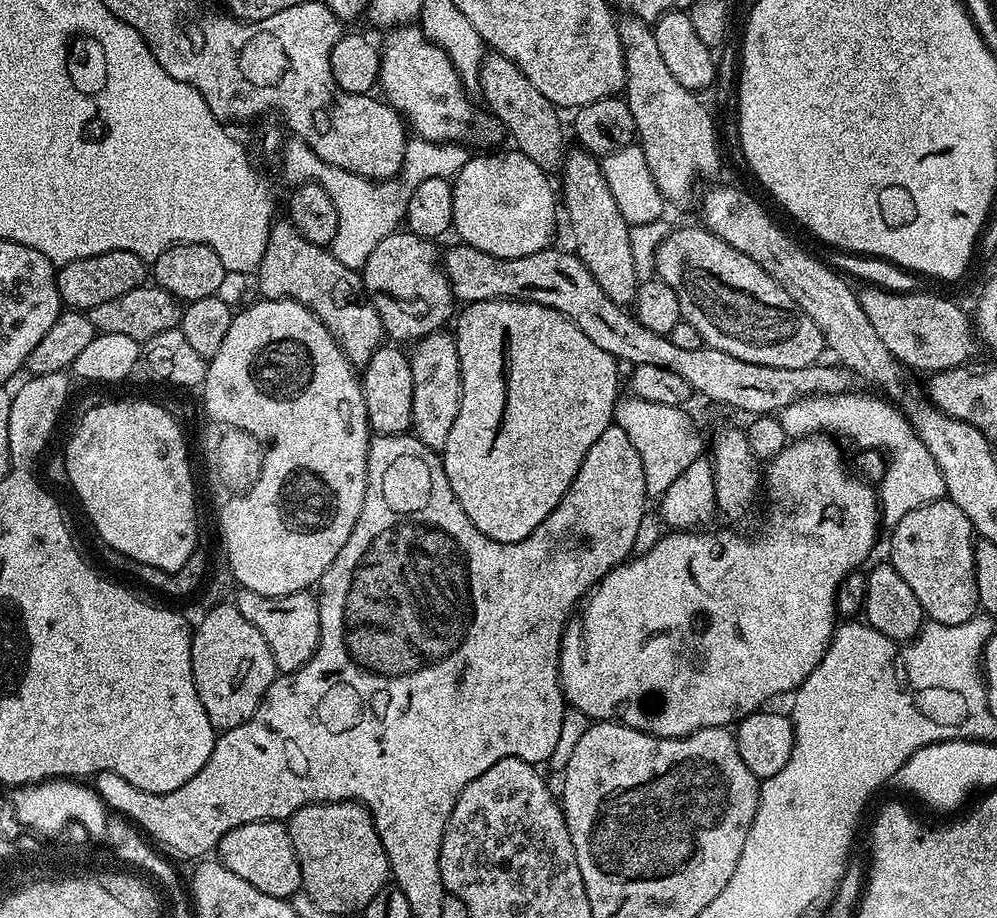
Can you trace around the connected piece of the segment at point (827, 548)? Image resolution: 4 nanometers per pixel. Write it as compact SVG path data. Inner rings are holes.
M824 434L803 436L800 439L793 439L779 454L772 460L767 461L766 467L762 472L762 480L766 485L766 496L768 492L768 517L764 520L764 529L757 536L739 536L736 532L704 532L706 530L689 530L689 531L669 531L660 537L658 543L652 550L647 551L641 556L632 556L631 558L619 564L614 570L610 570L610 574L606 574L600 579L600 583L592 589L587 597L584 608L584 645L580 648L580 656L584 660L568 660L568 658L560 661L560 689L564 692L565 701L571 707L579 710L582 714L586 714L589 721L597 720L619 720L621 724L637 728L643 732L648 732L652 736L688 736L692 732L697 732L703 728L728 728L737 722L745 720L752 712L761 711L765 707L767 700L772 700L775 696L780 696L783 692L787 694L795 693L800 683L806 679L814 670L814 666L818 666L818 662L822 662L822 658L826 654L828 644L832 640L832 634L838 624L836 614L836 591L838 586L852 572L857 571L861 567L860 563L867 558L872 552L872 547L876 544L876 527L881 527L882 517L878 507L878 496L874 491L873 485L860 479L859 475L854 474L851 467L844 465L844 456L840 453L840 448L835 444L835 439L829 438Z

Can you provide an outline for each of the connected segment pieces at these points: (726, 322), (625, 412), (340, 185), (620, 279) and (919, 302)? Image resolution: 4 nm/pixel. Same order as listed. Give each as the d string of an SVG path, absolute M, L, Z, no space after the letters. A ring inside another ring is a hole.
M703 226L669 231L662 246L658 246L655 275L678 294L682 319L702 334L709 348L722 350L722 354L734 354L734 358L742 358L742 362L775 368L805 368L817 363L823 357L820 355L825 355L826 345L818 326L814 326L798 302L794 302L794 298L790 298L790 294L786 294L786 290L782 290L758 262L746 258L742 250L734 250L734 246L722 242L722 238Z
M631 394L621 395L616 401L612 419L615 427L622 429L626 438L630 438L634 450L638 450L642 474L646 478L646 490L652 498L660 498L685 473L686 466L701 456L706 448L691 418L680 408L683 407L676 404L662 406L662 402L646 402L646 398Z
M295 138L289 139L289 141L288 149L286 149L287 144L283 149L283 152L285 151L285 178L292 180L291 182L320 184L322 190L326 190L326 194L330 194L330 198L334 202L334 210L338 210L338 234L334 241L334 255L338 258L338 262L342 262L342 266L357 270L363 269L366 258L370 258L371 252L378 247L378 242L382 242L382 238L386 238L389 234L397 231L401 227L404 211L408 209L412 191L418 186L422 186L422 182L426 182L426 178L442 178L443 180L451 181L460 173L462 166L470 155L469 149L459 142L455 144L435 144L429 140L412 138L409 139L406 150L404 151L404 165L400 168L398 179L393 178L391 180L377 182L350 174L330 162L322 162L322 158L318 158L318 154L314 154L314 150L310 150L310 146L306 146L306 142Z
M575 150L576 152L569 151L562 161L562 171L559 173L560 184L564 187L564 196L562 192L562 212L568 215L568 224L572 227L572 240L574 251L579 256L580 261L586 266L586 270L590 270L590 274L594 274L594 278L598 282L598 286L602 286L603 292L606 293L606 298L610 298L610 302L615 304L623 304L625 306L631 305L636 299L636 290L638 287L638 277L634 270L634 250L630 250L630 226L626 222L626 218L622 218L622 210L618 210L618 202L614 202L614 194L610 194L610 186L606 186L606 178L600 169L600 160L593 156L590 152L583 150Z
M877 286L861 288L858 295L862 310L866 310L886 350L890 350L905 369L917 368L923 374L931 374L958 368L971 361L968 359L978 349L978 337L969 313L967 316L954 301L923 290L892 292Z

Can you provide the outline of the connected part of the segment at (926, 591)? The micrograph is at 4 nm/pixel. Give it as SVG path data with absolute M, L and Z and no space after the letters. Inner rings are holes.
M947 498L931 500L891 525L892 557L890 563L914 590L925 617L931 623L958 626L967 624L978 612L974 582L974 533L970 518Z

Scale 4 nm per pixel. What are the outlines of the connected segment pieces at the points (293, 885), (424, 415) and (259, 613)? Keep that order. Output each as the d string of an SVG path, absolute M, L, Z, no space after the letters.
M259 820L258 822L246 822L246 826L234 826L234 830L230 830L230 834L226 834L220 840L218 859L226 866L226 870L234 870L238 878L250 882L250 886L262 890L262 894L270 894L279 900L288 900L301 891L298 858L294 854L294 846L290 842L287 827L279 820Z
M451 331L432 332L415 341L411 349L412 377L414 378L414 402L412 403L411 431L427 448L443 450L454 418L458 418L458 406L462 398L462 374L456 349L456 338Z
M240 588L234 597L234 603L242 618L246 618L250 626L258 626L262 638L266 638L266 646L270 646L277 673L297 672L312 659L319 648L320 601L311 591L305 590L285 596L263 596L249 588Z

